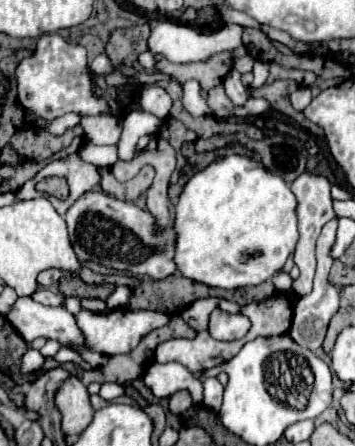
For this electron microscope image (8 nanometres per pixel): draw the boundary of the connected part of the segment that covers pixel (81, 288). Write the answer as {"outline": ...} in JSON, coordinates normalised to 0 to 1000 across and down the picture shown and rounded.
{"outline":[[[180,612],[169,635],[163,635],[163,652],[180,666],[270,666],[270,670],[304,670],[321,652],[321,639],[248,639],[237,635],[220,617],[203,612]]]}

